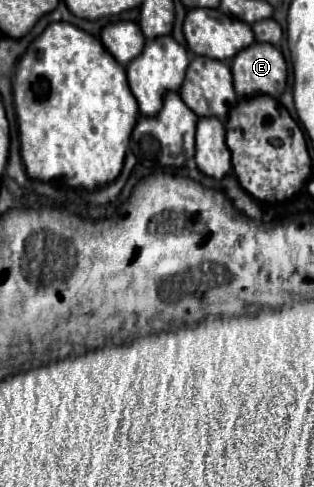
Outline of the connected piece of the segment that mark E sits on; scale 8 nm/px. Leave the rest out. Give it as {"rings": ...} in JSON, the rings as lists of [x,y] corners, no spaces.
{"rings":[[[254,43],[232,59],[234,89],[240,97],[278,97],[286,89],[288,67],[274,45]]]}

